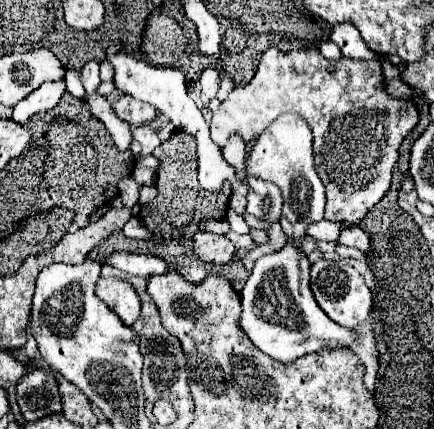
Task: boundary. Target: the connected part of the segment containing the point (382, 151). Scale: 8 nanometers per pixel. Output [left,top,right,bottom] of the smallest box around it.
[210,48,418,224]

